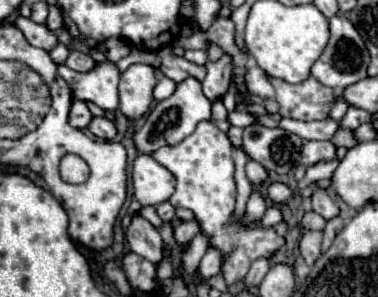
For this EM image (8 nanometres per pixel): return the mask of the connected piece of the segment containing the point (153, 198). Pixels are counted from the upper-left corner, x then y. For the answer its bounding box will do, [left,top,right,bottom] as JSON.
[133,153,175,205]

